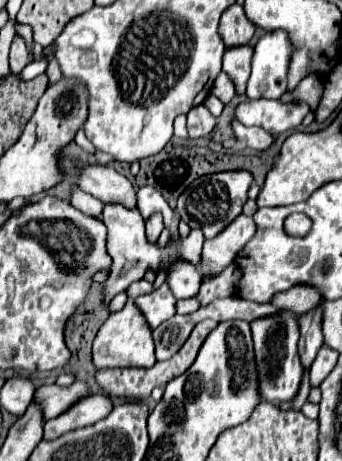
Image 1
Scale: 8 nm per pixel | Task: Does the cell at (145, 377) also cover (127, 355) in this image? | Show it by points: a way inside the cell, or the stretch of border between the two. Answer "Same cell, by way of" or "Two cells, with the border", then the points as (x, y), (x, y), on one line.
Two cells, with the border (97, 371), (116, 368), (122, 369), (129, 367), (149, 368), (152, 367), (157, 361)

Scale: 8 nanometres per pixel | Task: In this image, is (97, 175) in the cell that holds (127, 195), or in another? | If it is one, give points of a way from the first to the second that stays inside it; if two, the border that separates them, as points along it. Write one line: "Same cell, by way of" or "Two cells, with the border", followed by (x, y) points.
Same cell, by way of (112, 190)

